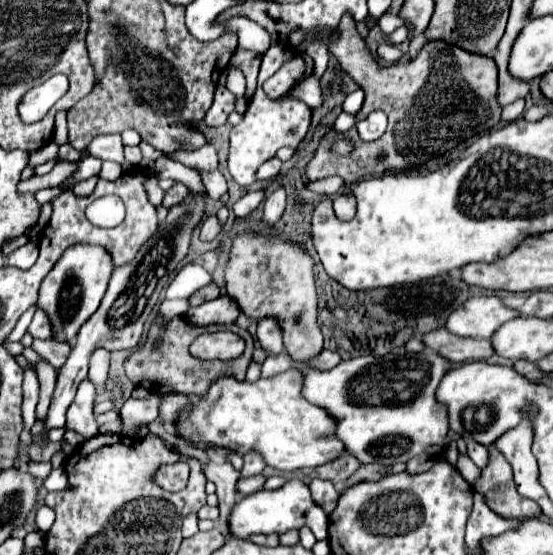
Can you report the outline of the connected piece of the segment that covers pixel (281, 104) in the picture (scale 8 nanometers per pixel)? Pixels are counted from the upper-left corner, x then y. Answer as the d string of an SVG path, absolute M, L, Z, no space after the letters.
M258 80L258 88L248 102L248 110L244 120L232 128L230 132L230 154L228 154L228 168L232 178L240 186L248 186L256 182L256 172L262 162L274 158L276 150L282 146L296 146L304 140L309 128L312 110L298 100L272 100L262 90L262 82Z

